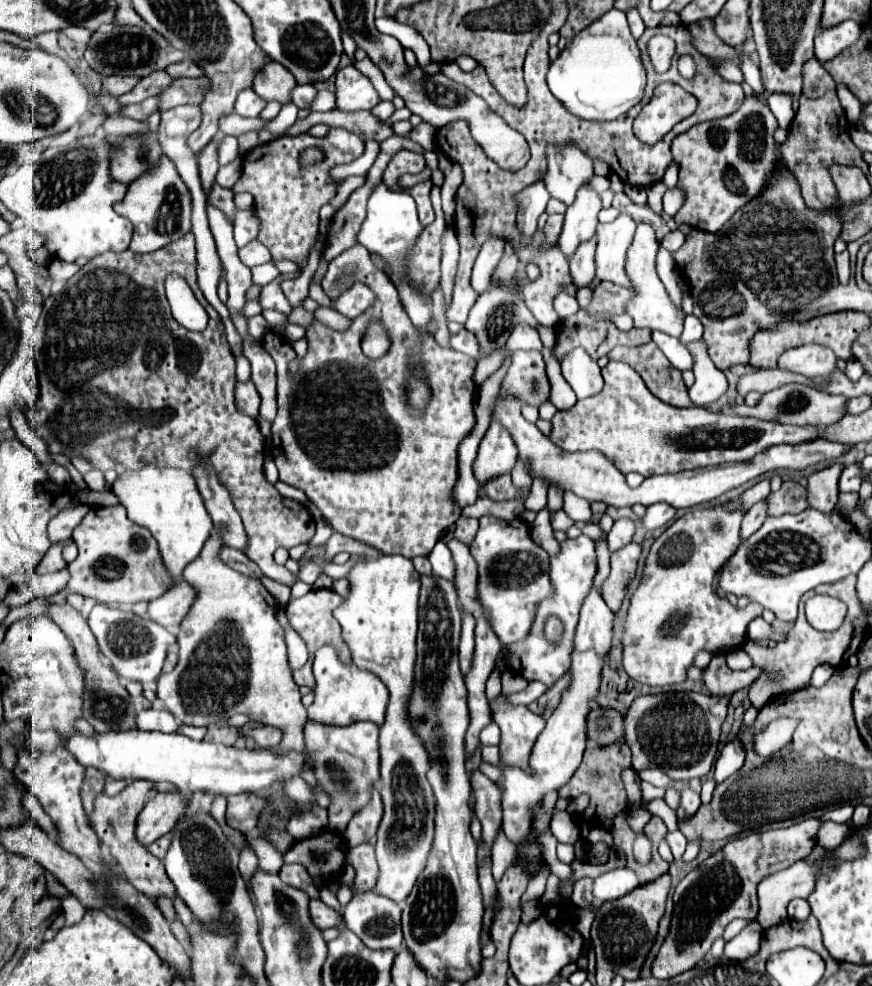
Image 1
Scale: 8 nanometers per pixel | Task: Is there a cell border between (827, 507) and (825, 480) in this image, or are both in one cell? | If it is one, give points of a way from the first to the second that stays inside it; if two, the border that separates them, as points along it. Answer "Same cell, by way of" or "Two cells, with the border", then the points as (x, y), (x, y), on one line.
Same cell, by way of (825, 506)

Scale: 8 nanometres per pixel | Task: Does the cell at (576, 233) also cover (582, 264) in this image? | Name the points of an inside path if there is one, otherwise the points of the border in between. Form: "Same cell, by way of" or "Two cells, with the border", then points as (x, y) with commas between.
Two cells, with the border (570, 263), (572, 263), (573, 261), (577, 248), (579, 248), (579, 246), (582, 245), (583, 242), (589, 241), (591, 240), (591, 238), (594, 237)

